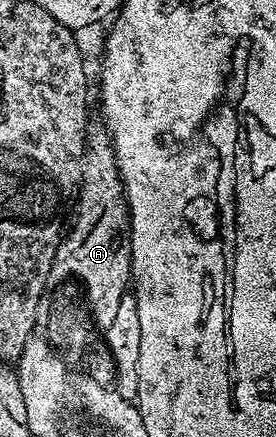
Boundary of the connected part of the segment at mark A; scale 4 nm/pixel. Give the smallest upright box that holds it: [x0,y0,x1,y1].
[50,127,131,331]

